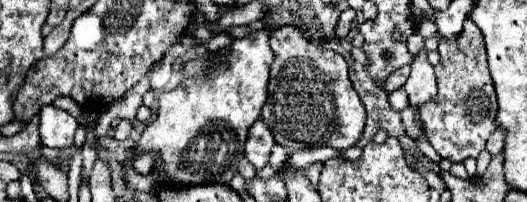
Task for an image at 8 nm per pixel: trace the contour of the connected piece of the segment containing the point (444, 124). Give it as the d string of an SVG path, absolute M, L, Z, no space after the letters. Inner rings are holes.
M466 20L464 32L458 38L440 40L438 54L440 64L434 66L434 74L438 80L438 96L436 100L430 100L428 104L420 106L422 128L428 142L442 158L448 158L450 162L464 162L470 156L476 158L484 150L490 134L498 128L498 102L494 82L486 64L486 48L480 28L472 20Z

